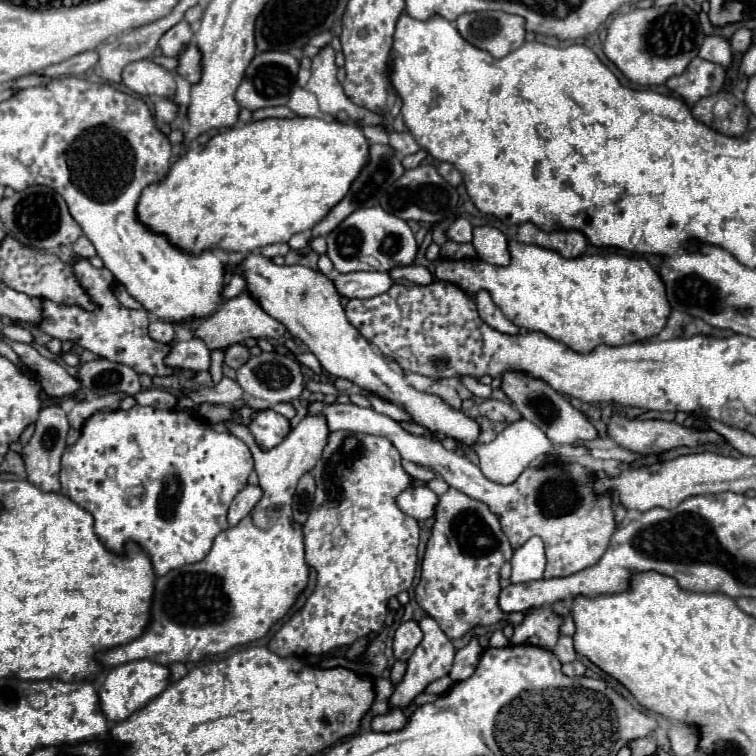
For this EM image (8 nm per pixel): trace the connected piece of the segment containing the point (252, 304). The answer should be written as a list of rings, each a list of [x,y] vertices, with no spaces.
[[[245,289],[241,295],[237,295],[233,299],[225,299],[217,313],[213,313],[207,319],[203,319],[199,323],[199,327],[195,329],[195,337],[201,339],[211,351],[215,351],[215,349],[229,349],[233,343],[243,343],[249,337],[255,337],[255,339],[263,339],[263,337],[279,339],[285,331],[287,329],[277,319],[273,319],[271,315],[267,315],[261,309],[261,305]]]

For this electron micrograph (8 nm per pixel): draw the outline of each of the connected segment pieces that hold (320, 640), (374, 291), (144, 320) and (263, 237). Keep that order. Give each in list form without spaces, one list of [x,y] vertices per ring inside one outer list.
[[[333,431],[311,473],[317,481],[317,493],[313,511],[303,525],[303,535],[305,559],[317,571],[317,587],[303,611],[295,613],[271,639],[269,649],[281,657],[319,655],[341,645],[351,645],[371,633],[379,633],[389,597],[407,591],[417,571],[419,525],[397,507],[397,497],[413,485],[413,477],[403,469],[401,455],[389,439],[353,431]]]
[[[359,271],[359,273],[349,273],[349,275],[341,275],[341,273],[333,273],[333,281],[339,289],[339,293],[347,299],[371,299],[375,295],[387,293],[393,287],[393,279],[389,277],[389,273],[381,273],[381,271]]]
[[[81,259],[79,263],[73,265],[75,275],[81,281],[81,285],[89,291],[91,301],[99,305],[95,311],[85,311],[81,307],[67,307],[67,305],[57,305],[53,301],[43,301],[43,323],[41,329],[61,341],[77,341],[79,347],[131,367],[139,375],[149,375],[149,377],[167,377],[167,375],[183,375],[187,379],[193,379],[195,373],[187,369],[175,369],[165,363],[165,357],[171,353],[171,345],[157,343],[147,335],[147,325],[149,325],[149,313],[145,309],[127,309],[123,307],[117,297],[111,291],[113,275],[109,269],[95,269],[89,261]]]
[[[295,117],[295,119],[263,119],[263,121],[251,121],[243,127],[231,127],[225,133],[219,133],[215,137],[211,137],[205,145],[195,145],[189,147],[189,151],[185,151],[169,169],[169,173],[161,179],[155,181],[151,185],[147,185],[141,193],[141,199],[137,203],[137,219],[153,233],[165,235],[169,239],[171,245],[175,245],[177,249],[189,253],[189,255],[199,255],[211,247],[219,247],[223,251],[235,251],[235,253],[251,253],[257,247],[265,247],[271,243],[287,243],[295,233],[301,231],[309,231],[313,225],[317,225],[327,211],[337,205],[343,197],[345,191],[349,191],[353,179],[357,177],[357,171],[361,171],[361,167],[365,165],[365,159],[369,159],[369,151],[367,151],[369,143],[363,137],[361,129],[357,125],[347,125],[347,123],[339,123],[339,121],[323,121],[323,119],[313,119],[313,117]]]

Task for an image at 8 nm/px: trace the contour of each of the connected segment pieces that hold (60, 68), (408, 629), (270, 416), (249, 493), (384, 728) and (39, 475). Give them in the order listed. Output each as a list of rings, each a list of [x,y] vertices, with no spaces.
[[[83,51],[79,55],[73,55],[57,65],[47,67],[43,73],[49,77],[59,77],[59,75],[81,75],[85,71],[89,71],[95,63],[99,61],[97,51]]]
[[[415,619],[411,621],[405,621],[397,631],[395,631],[395,641],[393,641],[393,651],[395,651],[395,657],[401,659],[401,661],[407,661],[415,647],[421,643],[423,639],[423,631],[419,627],[419,623]]]
[[[267,409],[263,413],[259,411],[259,413],[253,415],[249,431],[253,433],[259,447],[271,449],[271,447],[275,447],[277,443],[281,443],[287,437],[289,421],[283,415]]]
[[[247,485],[243,491],[239,491],[229,507],[229,517],[227,517],[229,525],[237,525],[243,517],[247,517],[261,497],[263,497],[263,491],[257,485]]]
[[[391,709],[389,713],[385,715],[379,715],[373,719],[371,727],[373,731],[379,731],[379,733],[391,733],[391,731],[399,731],[407,725],[407,717],[401,709]]]
[[[45,407],[39,419],[35,421],[35,433],[23,449],[23,461],[27,469],[27,481],[41,491],[59,491],[59,463],[65,451],[67,431],[69,431],[69,423],[61,423],[59,407]]]

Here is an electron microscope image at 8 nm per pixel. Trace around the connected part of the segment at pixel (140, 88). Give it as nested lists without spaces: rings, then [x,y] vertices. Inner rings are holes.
[[[151,59],[129,63],[123,69],[123,85],[137,95],[157,95],[165,99],[175,95],[175,77]]]

